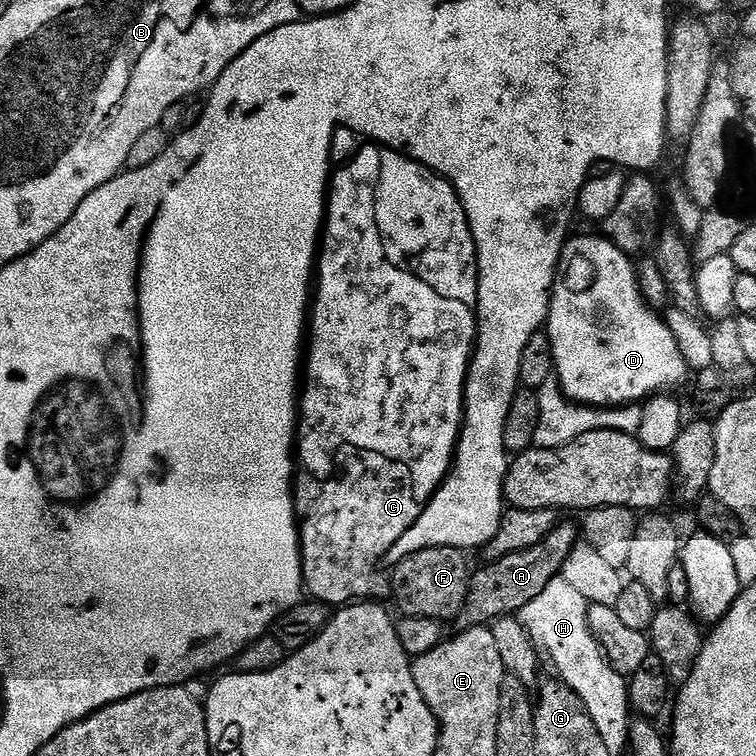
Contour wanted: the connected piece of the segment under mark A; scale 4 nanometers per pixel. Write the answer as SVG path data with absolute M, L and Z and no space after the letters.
M558 522L538 546L522 550L518 554L506 554L500 560L485 563L471 573L468 593L462 613L463 623L468 626L488 626L503 616L516 616L528 602L533 602L552 579L559 577L564 563L578 543L578 528Z

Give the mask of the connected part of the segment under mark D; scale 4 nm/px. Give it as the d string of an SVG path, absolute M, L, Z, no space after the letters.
M600 234L575 236L565 243L560 252L546 321L554 376L560 382L564 397L574 404L587 404L589 408L618 408L643 402L665 390L676 390L672 388L678 387L690 376L690 369L678 350L673 334L644 301L638 272L628 253Z

